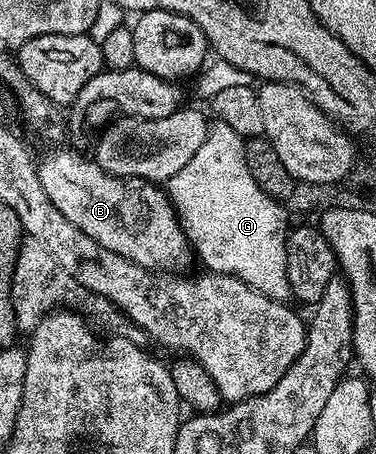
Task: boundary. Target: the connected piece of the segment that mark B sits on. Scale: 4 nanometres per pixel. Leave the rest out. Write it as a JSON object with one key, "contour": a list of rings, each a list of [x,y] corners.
{"contour":[[[54,148],[51,154],[46,154],[37,163],[38,175],[40,176],[40,184],[44,184],[44,192],[48,192],[48,200],[52,200],[52,204],[56,204],[56,208],[60,208],[60,212],[68,220],[72,220],[72,224],[76,224],[76,228],[80,228],[80,232],[84,232],[84,236],[92,236],[92,240],[96,240],[96,244],[100,244],[104,248],[108,248],[108,252],[116,252],[120,256],[124,256],[128,260],[132,260],[136,264],[140,264],[146,270],[155,272],[186,272],[190,266],[190,258],[192,262],[192,243],[188,237],[187,231],[184,229],[178,211],[174,208],[174,203],[170,201],[169,193],[161,185],[144,182],[141,178],[118,178],[114,174],[104,172],[98,167],[97,162],[89,157],[81,158],[74,150],[58,150],[62,148]]]}

